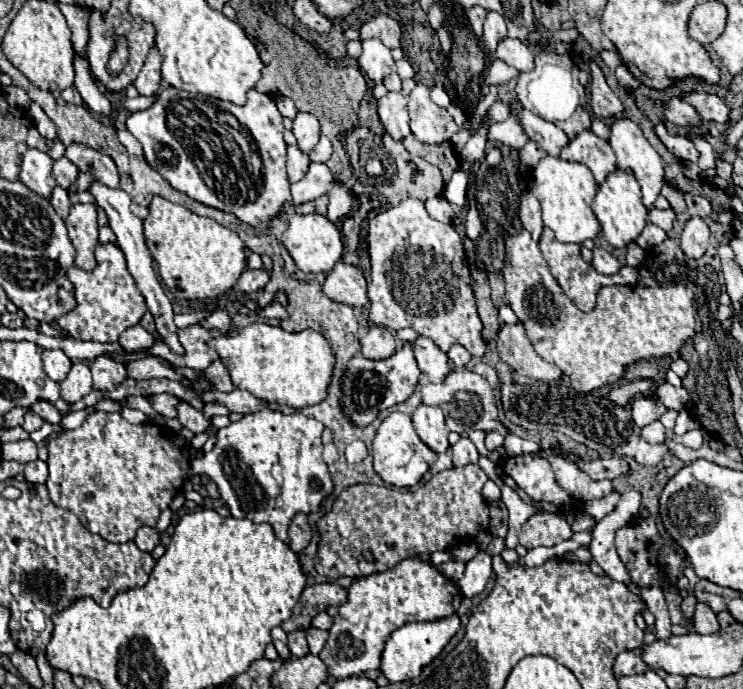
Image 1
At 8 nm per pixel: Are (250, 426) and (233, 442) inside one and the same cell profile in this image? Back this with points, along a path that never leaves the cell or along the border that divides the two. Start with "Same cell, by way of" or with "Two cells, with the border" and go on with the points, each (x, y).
Same cell, by way of (240, 433)

